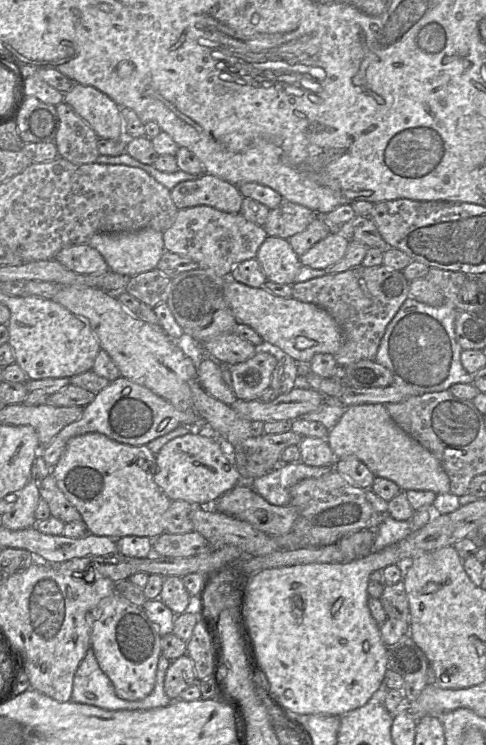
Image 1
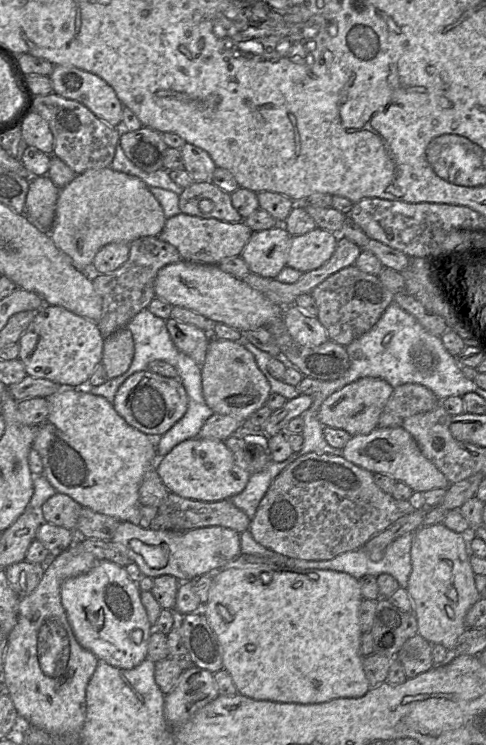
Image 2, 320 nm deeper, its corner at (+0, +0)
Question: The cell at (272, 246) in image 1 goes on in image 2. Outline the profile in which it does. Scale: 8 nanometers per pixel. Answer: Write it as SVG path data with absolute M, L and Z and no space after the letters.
M283 225L253 232L241 253L251 273L275 279L287 266L292 236Z

